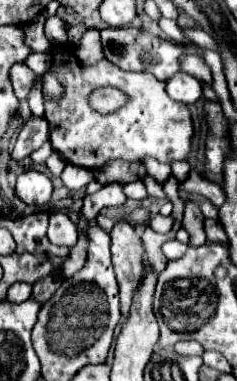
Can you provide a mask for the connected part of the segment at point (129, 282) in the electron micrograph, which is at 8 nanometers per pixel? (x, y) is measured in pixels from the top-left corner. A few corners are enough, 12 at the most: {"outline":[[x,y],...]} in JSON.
{"outline":[[116,223],[112,267],[122,315],[142,279],[144,247],[130,223]]}

